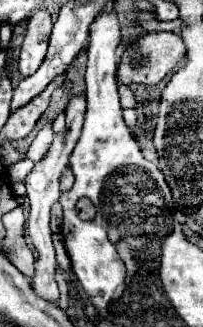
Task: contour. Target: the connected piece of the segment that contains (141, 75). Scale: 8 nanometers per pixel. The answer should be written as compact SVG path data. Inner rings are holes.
M145 33L139 37L139 49L125 51L119 63L121 83L159 83L169 71L183 63L185 45L177 33ZM145 61L145 67L135 69L135 63Z

